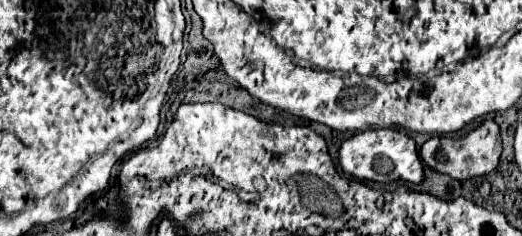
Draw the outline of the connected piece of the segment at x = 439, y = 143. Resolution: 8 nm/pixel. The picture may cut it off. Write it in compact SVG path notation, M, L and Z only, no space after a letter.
M484 120L478 128L460 136L434 136L426 140L420 148L420 156L430 168L448 174L456 180L468 180L492 172L498 166L500 154L502 154L502 140L498 124L494 120Z

